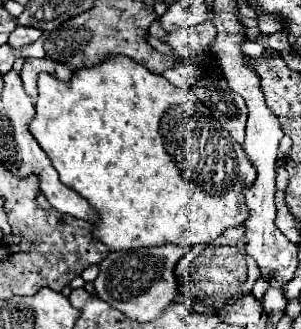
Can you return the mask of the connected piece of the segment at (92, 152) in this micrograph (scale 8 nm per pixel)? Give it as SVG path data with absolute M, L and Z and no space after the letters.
M107 57L101 61L101 65L95 65L91 69L79 69L73 73L69 81L59 81L51 73L41 73L37 79L37 101L35 101L35 117L29 123L29 131L33 133L39 147L45 151L45 155L51 159L53 167L61 175L61 183L75 189L79 195L83 195L101 217L101 223L93 231L93 235L115 249L139 249L139 247L153 247L153 245L165 245L165 243L179 243L181 247L191 247L197 243L209 243L215 237L219 237L225 229L243 225L247 219L247 205L243 199L243 189L247 183L253 181L253 165L249 165L249 159L245 157L245 151L221 125L215 121L215 117L209 113L207 105L203 105L197 95L191 89L177 89L171 85L163 75L151 73L143 65L135 63L129 57Z

